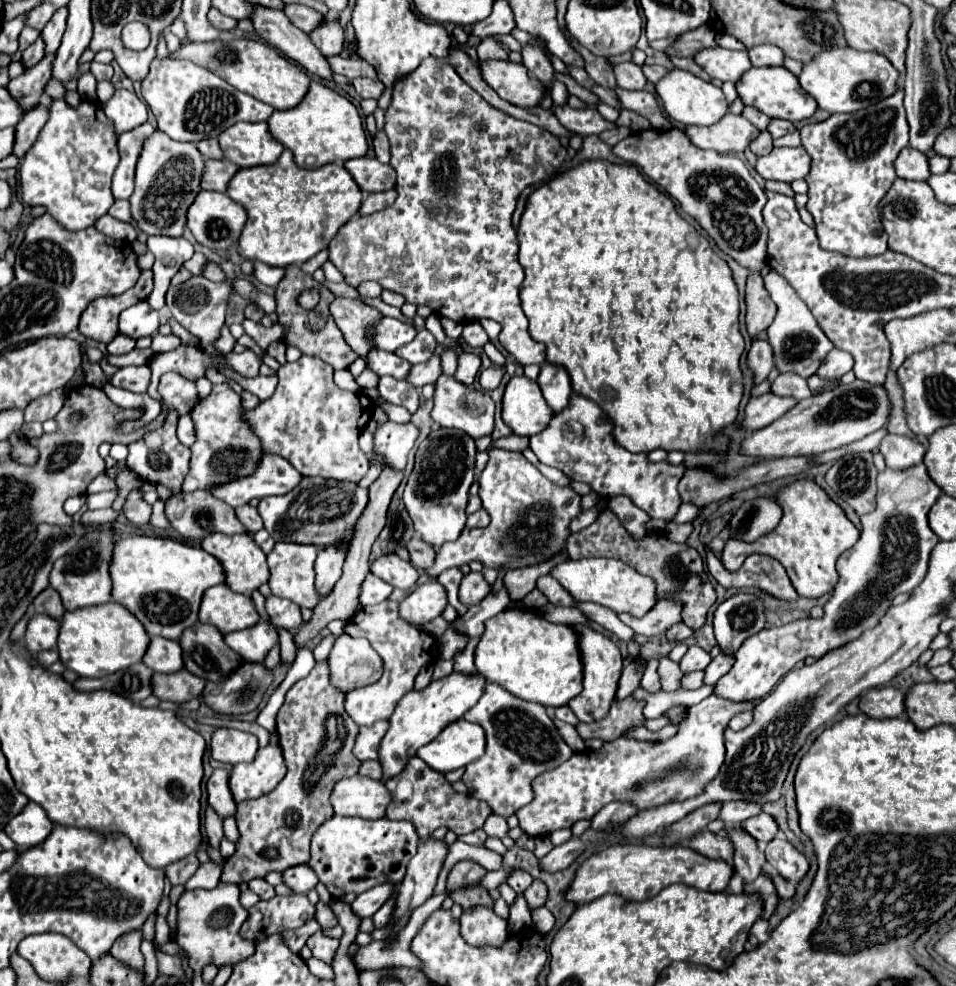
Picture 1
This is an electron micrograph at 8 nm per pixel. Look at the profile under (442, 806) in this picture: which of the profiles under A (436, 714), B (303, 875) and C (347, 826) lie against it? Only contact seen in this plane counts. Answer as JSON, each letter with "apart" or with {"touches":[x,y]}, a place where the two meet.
{"A":{"touches":[403,769]},"B":"apart","C":{"touches":[408,821]}}

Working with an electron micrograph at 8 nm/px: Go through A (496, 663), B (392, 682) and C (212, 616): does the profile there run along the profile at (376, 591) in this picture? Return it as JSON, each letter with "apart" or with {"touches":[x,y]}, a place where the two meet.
{"A":"apart","B":{"touches":[375,603]},"C":"apart"}

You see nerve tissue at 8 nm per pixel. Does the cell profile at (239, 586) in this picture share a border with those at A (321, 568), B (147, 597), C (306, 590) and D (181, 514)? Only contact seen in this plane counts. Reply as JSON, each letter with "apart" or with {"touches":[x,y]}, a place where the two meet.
{"A":"apart","B":{"touches":[216,559]},"C":{"touches":[268,568]},"D":{"touches":[222,533]}}

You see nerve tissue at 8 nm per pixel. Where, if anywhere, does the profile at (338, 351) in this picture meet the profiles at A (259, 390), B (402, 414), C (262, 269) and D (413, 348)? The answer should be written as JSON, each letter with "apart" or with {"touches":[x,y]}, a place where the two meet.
{"A":"apart","B":"apart","C":{"touches":[281,277]},"D":"apart"}

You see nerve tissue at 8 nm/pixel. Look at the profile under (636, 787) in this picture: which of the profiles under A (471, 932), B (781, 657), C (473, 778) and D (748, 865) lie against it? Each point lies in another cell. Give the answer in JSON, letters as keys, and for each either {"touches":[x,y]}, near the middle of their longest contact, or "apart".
{"A":"apart","B":{"touches":[732,699]},"C":{"touches":[535,777]},"D":"apart"}

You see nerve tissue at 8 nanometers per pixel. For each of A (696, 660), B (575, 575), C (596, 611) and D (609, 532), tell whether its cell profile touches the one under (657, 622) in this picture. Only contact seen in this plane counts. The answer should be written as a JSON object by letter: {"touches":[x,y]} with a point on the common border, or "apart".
{"A":"apart","B":{"touches":[635,615]},"C":{"touches":[625,623]},"D":{"touches":[676,603]}}

